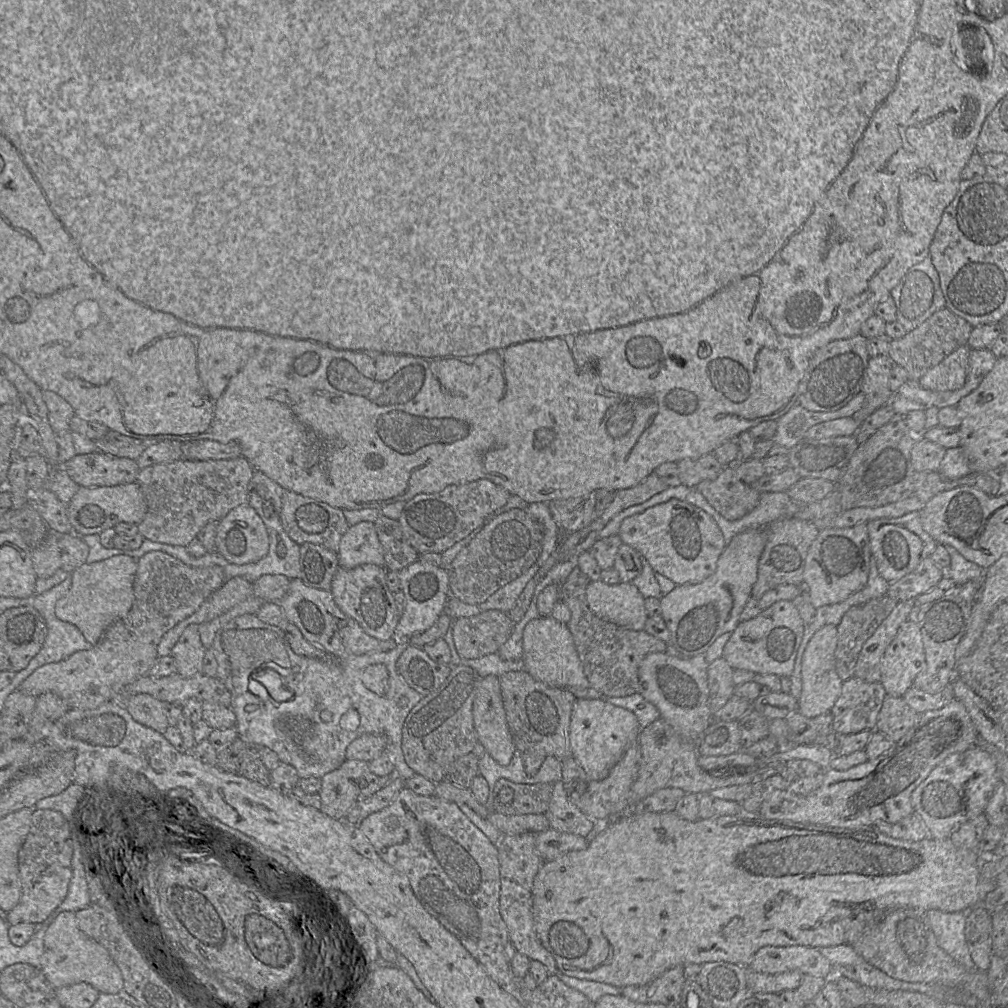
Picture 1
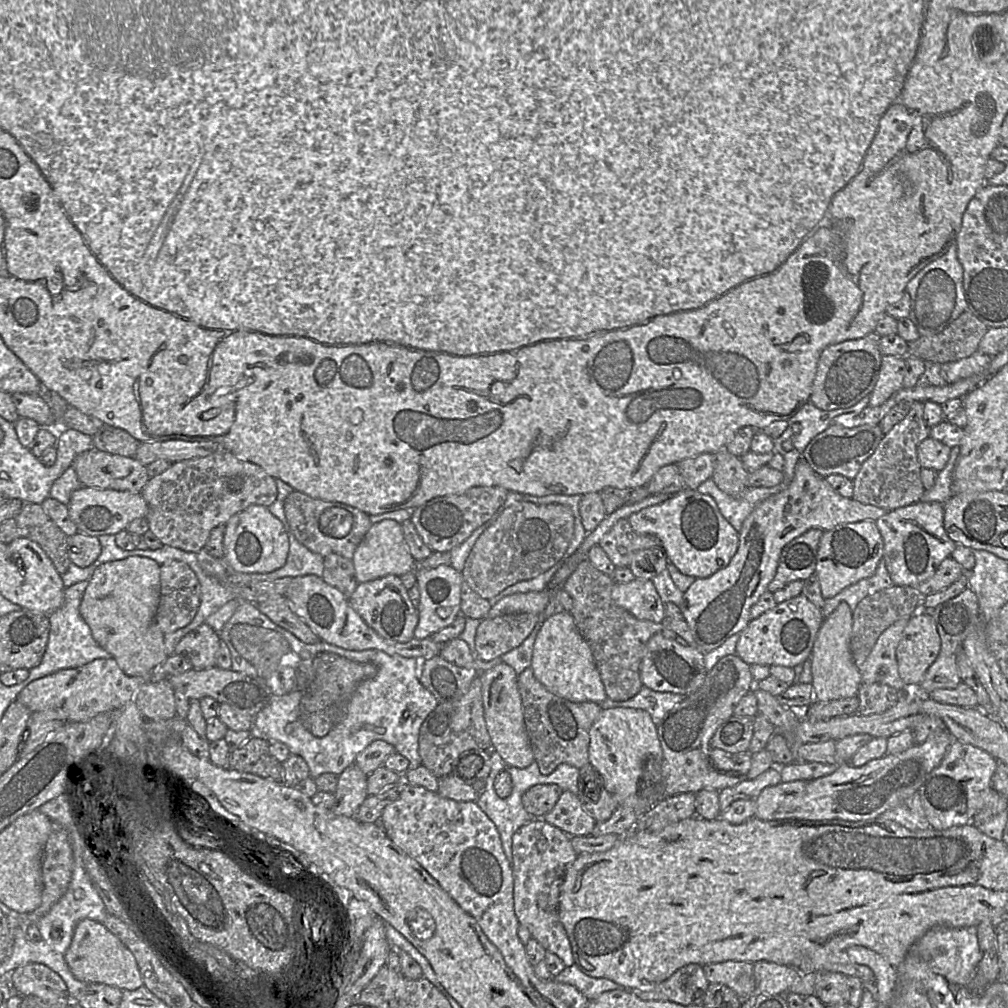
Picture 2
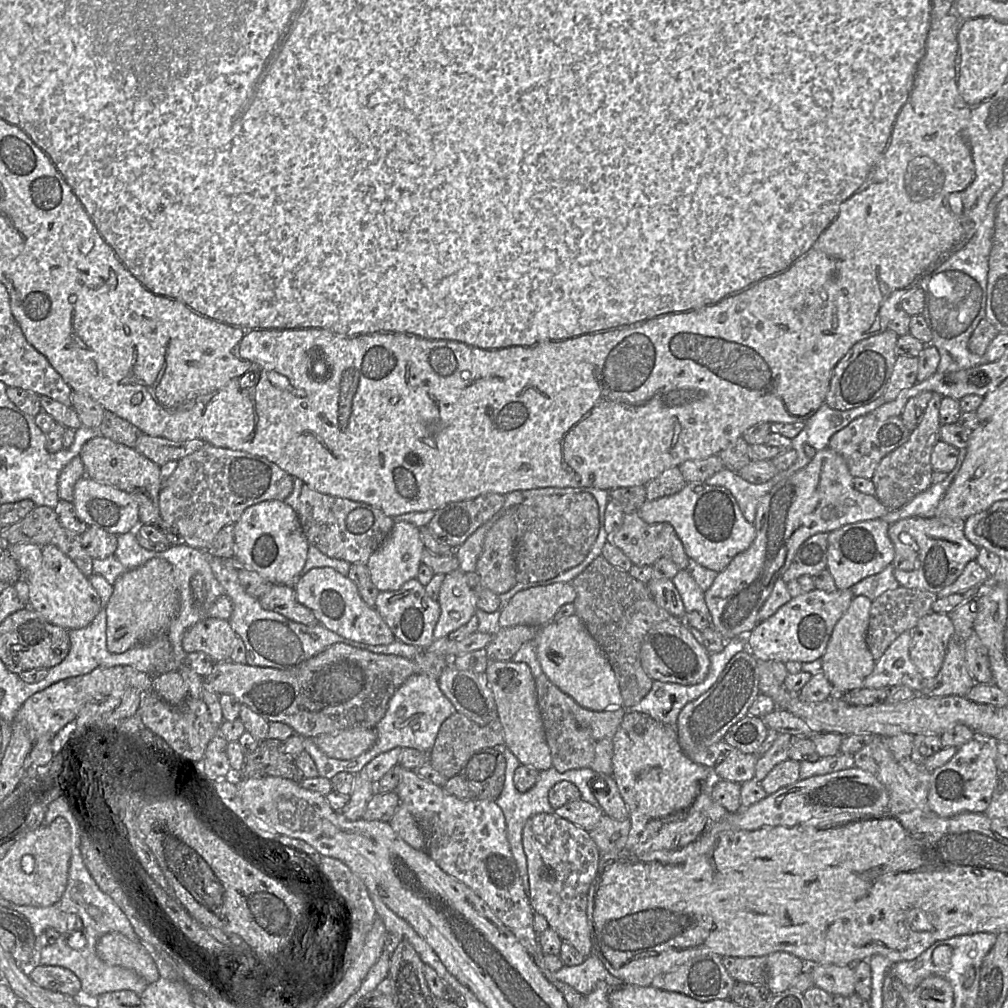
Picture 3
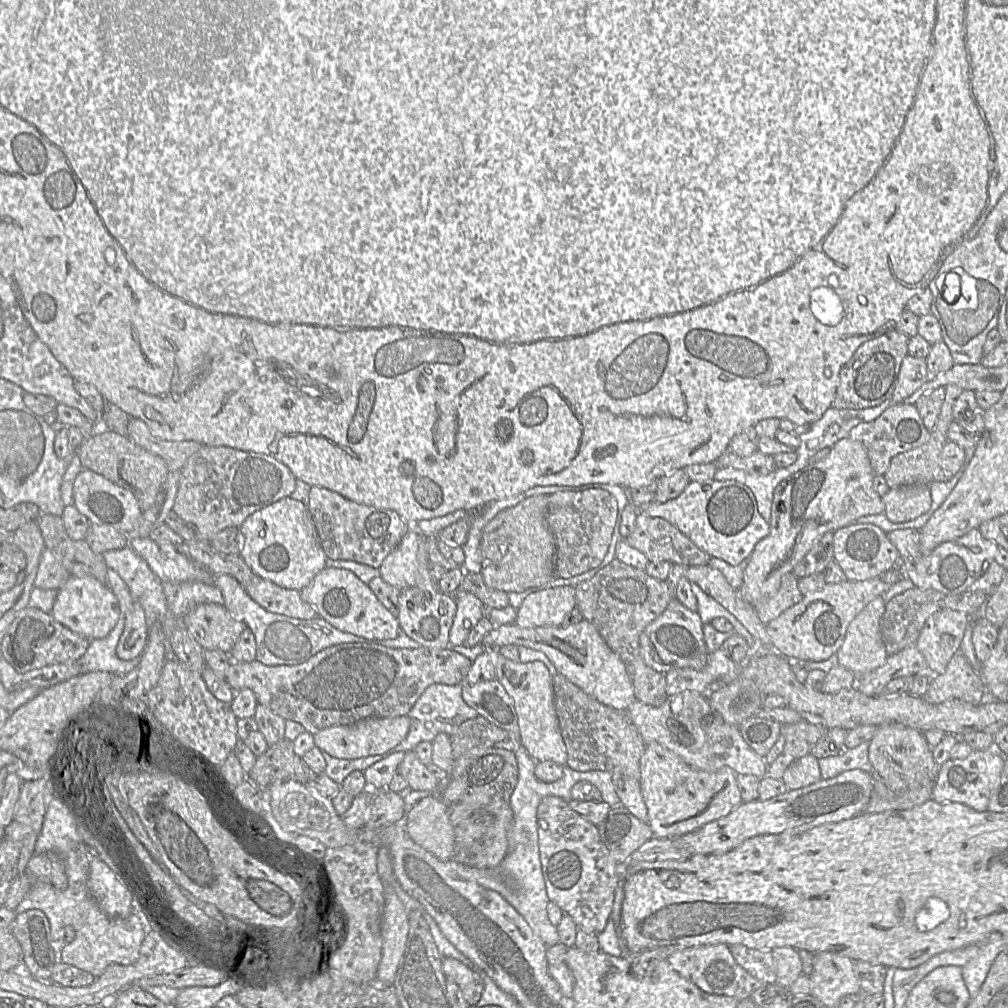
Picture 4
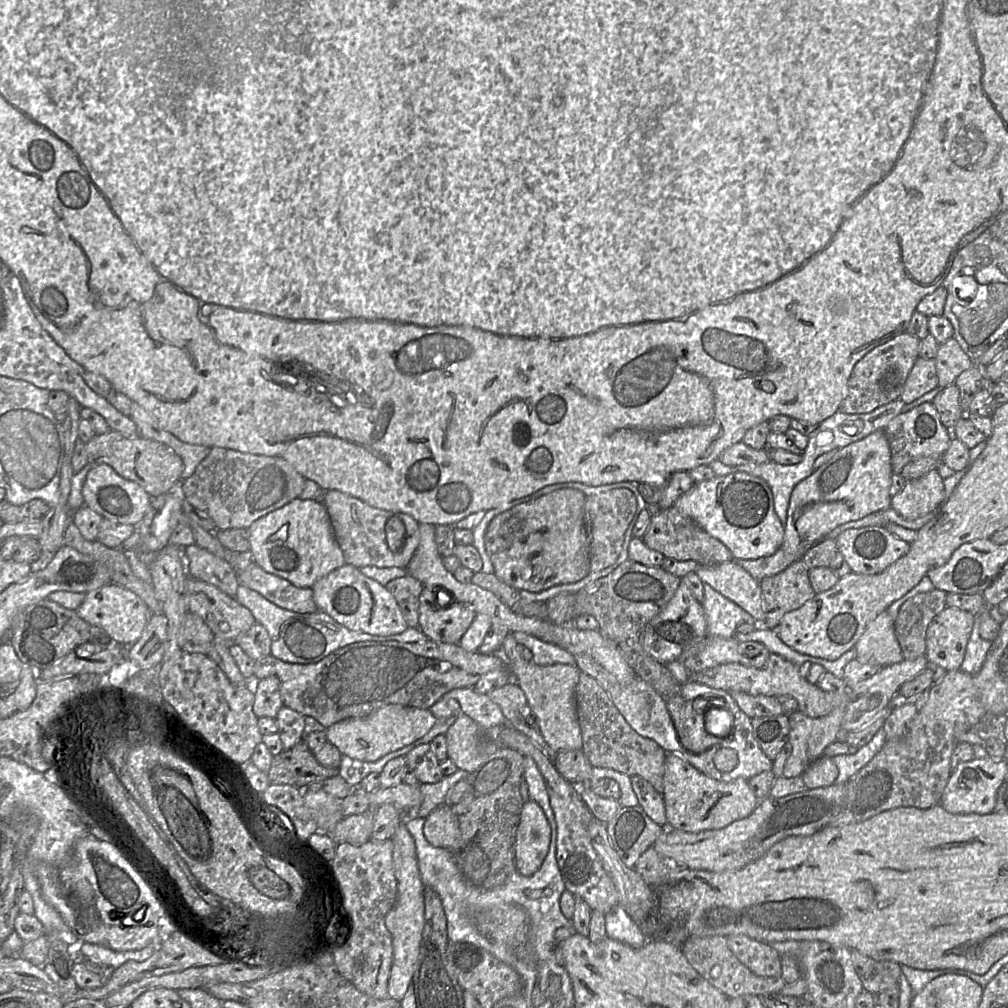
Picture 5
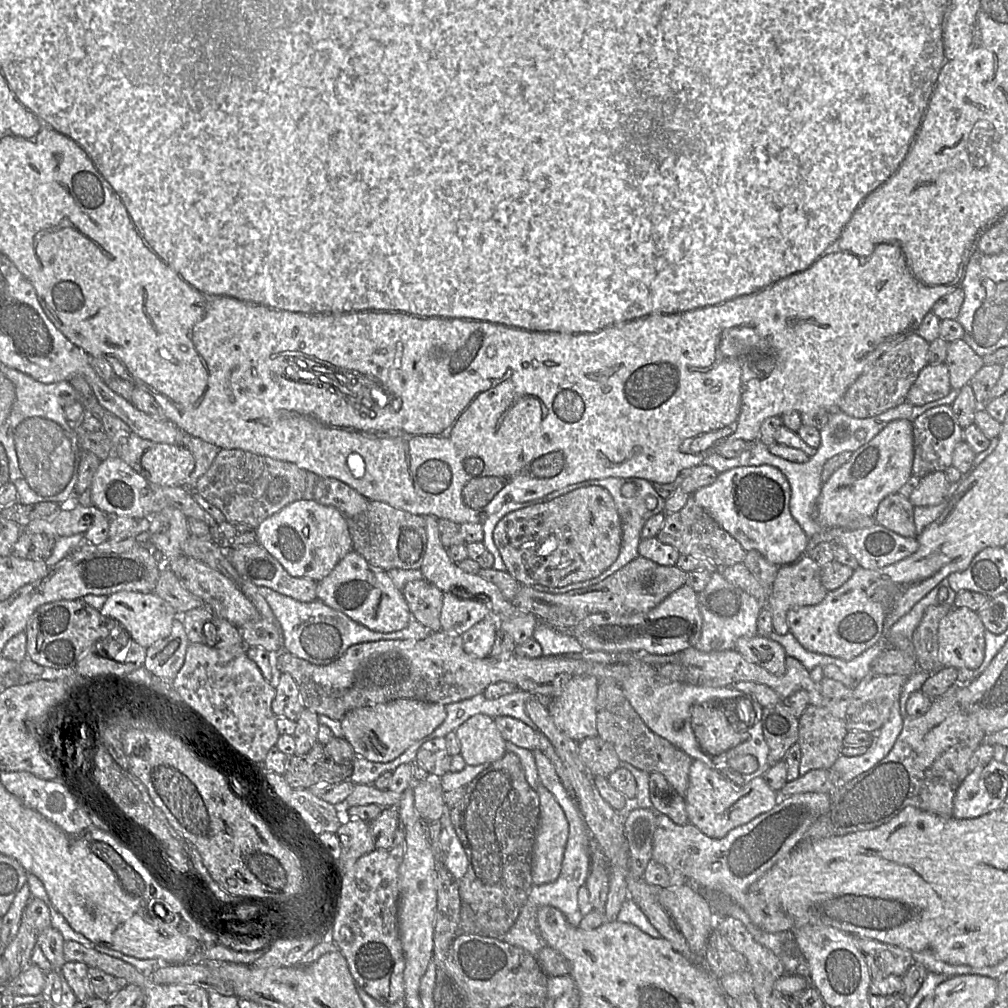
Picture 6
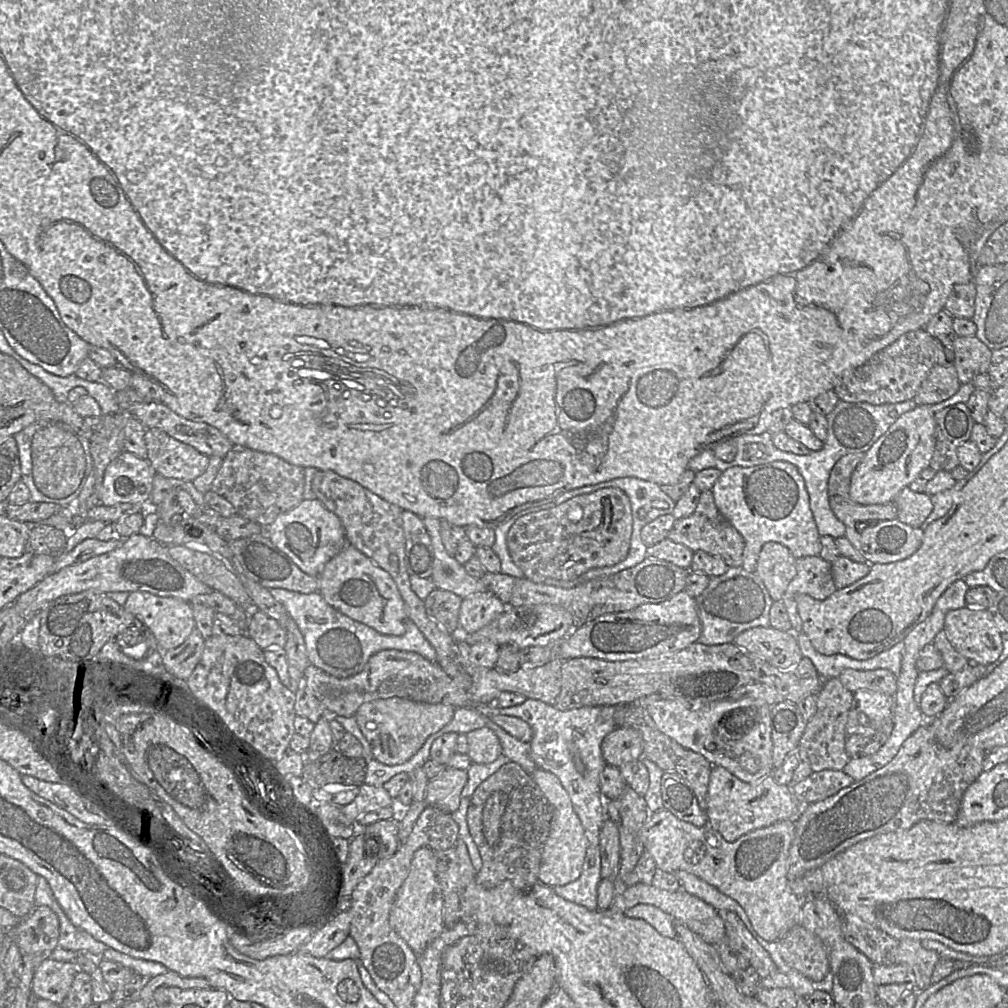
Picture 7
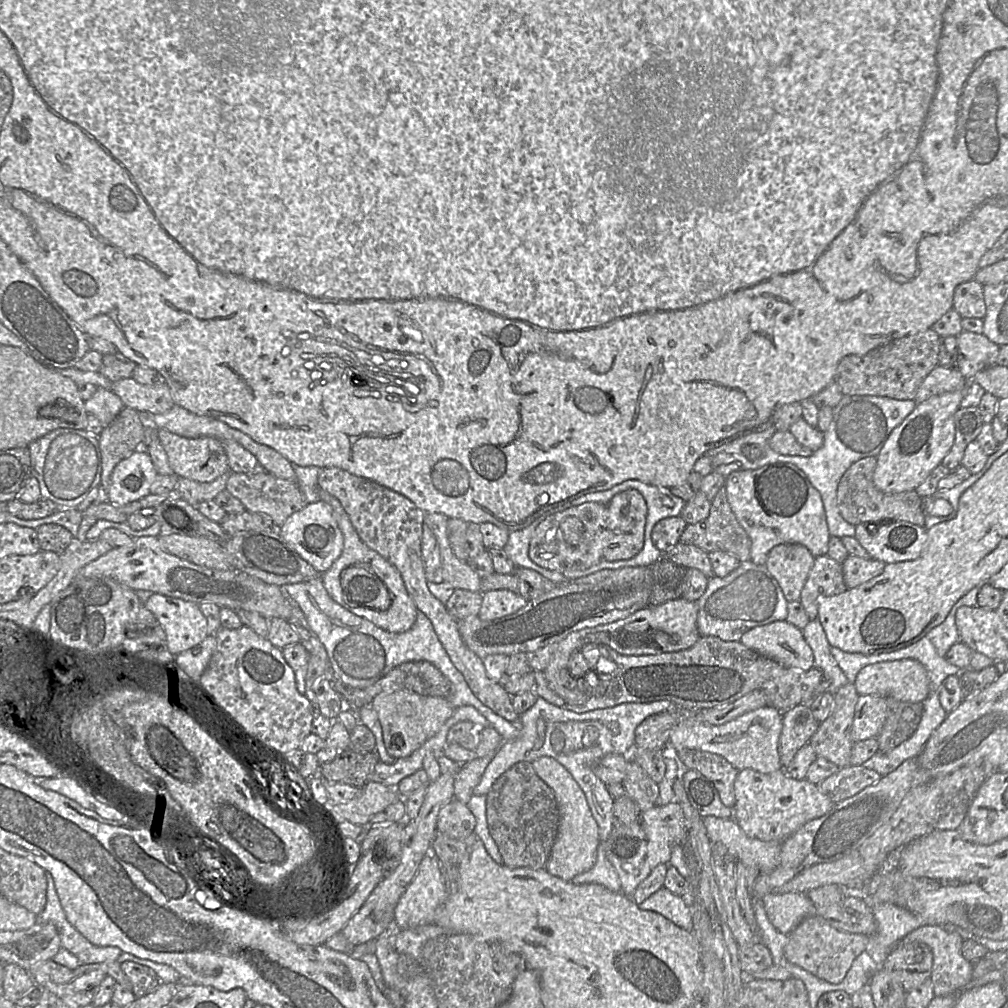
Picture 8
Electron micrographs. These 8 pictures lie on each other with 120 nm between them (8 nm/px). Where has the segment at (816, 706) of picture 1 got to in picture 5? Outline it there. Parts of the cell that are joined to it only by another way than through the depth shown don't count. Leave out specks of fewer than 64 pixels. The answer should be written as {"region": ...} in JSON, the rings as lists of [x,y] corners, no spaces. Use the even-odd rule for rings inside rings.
{"region":[[[887,611],[881,612],[868,624],[853,648],[855,659],[864,664],[884,667],[904,660],[895,635],[894,621]]]}

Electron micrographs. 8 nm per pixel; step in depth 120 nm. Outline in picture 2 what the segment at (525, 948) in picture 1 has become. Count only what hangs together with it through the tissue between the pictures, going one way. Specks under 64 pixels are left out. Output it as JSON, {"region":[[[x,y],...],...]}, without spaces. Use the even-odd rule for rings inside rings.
{"region":[[[543,819],[529,822],[513,834],[511,868],[514,881],[513,897],[516,917],[520,926],[527,928],[531,938],[538,941],[549,953],[557,955],[566,967],[575,964],[569,938],[559,918],[559,897],[565,873],[577,857],[578,854],[571,844],[571,836]]]}

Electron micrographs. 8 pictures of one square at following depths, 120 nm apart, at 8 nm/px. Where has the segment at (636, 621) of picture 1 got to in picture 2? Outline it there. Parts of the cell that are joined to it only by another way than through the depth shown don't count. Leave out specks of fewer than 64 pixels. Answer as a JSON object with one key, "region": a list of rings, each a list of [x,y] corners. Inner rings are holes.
{"region":[[[635,579],[629,583],[615,583],[611,594],[614,603],[640,620],[661,623],[665,619],[664,602],[651,580]]]}

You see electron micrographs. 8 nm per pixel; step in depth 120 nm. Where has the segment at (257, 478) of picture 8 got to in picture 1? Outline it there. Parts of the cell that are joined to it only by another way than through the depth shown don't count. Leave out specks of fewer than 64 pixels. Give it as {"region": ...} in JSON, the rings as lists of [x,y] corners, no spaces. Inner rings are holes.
{"region":[[[243,456],[220,460],[182,459],[140,469],[136,482],[144,495],[147,512],[138,524],[138,534],[154,542],[188,547],[207,523],[219,521],[237,506],[248,504],[253,474],[254,468]]]}

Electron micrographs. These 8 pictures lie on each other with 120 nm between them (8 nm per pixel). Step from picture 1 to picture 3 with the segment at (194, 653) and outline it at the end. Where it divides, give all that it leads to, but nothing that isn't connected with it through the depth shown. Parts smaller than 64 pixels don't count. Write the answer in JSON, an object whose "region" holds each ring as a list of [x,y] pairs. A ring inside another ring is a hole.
{"region":[[[207,618],[184,633],[182,648],[186,654],[204,652],[216,663],[229,661],[237,637],[228,620]]]}

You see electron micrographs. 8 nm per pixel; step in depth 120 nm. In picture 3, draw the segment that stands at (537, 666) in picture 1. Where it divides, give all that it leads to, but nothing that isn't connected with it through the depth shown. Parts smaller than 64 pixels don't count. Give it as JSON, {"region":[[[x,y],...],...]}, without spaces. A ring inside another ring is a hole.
{"region":[[[576,614],[541,627],[533,640],[543,673],[577,704],[593,711],[624,706],[618,681],[607,657]]]}

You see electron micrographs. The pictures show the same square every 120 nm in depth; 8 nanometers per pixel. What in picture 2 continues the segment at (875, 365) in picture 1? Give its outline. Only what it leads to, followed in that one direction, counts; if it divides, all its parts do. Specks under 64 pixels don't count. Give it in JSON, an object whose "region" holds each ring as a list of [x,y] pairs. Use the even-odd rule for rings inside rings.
{"region":[[[882,356],[878,380],[869,395],[868,407],[881,406],[895,392],[903,388],[905,368],[905,356]]]}

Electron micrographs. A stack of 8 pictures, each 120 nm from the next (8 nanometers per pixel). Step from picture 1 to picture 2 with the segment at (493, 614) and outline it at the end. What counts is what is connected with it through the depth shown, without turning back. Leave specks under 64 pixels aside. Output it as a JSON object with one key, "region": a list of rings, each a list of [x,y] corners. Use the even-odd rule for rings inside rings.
{"region":[[[514,613],[483,618],[477,628],[474,641],[475,659],[490,661],[519,646],[539,623],[539,617],[530,613]]]}

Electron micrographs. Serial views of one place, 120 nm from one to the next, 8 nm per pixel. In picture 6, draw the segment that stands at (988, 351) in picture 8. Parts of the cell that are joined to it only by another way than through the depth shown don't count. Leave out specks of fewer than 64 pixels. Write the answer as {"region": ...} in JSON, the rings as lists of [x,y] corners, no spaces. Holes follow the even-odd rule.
{"region":[[[962,339],[948,343],[945,364],[949,370],[951,388],[957,390],[969,384],[971,378],[984,365],[982,357]]]}

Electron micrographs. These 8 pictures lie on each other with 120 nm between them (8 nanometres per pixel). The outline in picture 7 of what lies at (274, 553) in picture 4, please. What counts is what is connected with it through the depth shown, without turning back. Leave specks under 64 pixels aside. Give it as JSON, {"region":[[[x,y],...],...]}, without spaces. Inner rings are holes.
{"region":[[[303,500],[295,508],[280,514],[265,528],[271,542],[285,553],[304,573],[319,576],[325,565],[347,544],[340,519],[320,500]]]}

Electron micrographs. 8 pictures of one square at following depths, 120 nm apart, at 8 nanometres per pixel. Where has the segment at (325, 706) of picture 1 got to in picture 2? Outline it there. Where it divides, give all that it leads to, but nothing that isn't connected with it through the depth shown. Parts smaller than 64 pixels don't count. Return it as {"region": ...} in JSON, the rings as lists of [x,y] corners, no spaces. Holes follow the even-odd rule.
{"region":[[[330,645],[330,649],[325,649],[324,652],[334,653],[339,656],[345,657],[351,661],[355,661],[355,662],[359,662],[359,663],[371,662],[378,667],[378,673],[375,677],[373,677],[371,679],[364,680],[357,686],[355,691],[352,693],[352,695],[349,697],[349,699],[345,703],[345,714],[342,717],[342,719],[339,722],[337,722],[333,726],[333,728],[325,736],[316,737],[310,731],[307,730],[307,728],[304,726],[304,724],[302,722],[302,711],[301,711],[302,692],[299,689],[294,689],[286,694],[280,695],[280,668],[276,669],[276,671],[274,671],[274,674],[271,675],[271,677],[265,679],[267,685],[271,689],[272,696],[271,696],[269,702],[266,704],[266,706],[263,709],[261,709],[257,713],[257,715],[254,717],[254,723],[253,723],[253,727],[251,729],[252,737],[265,738],[269,741],[280,741],[280,742],[286,744],[287,747],[289,748],[291,754],[301,756],[307,762],[308,767],[309,767],[309,773],[310,773],[309,777],[313,778],[313,779],[319,777],[321,774],[324,774],[324,773],[334,773],[337,775],[341,774],[347,767],[354,764],[355,760],[356,760],[356,756],[363,749],[365,749],[370,743],[372,743],[375,740],[383,740],[383,741],[388,742],[392,746],[394,746],[395,752],[401,754],[402,756],[404,756],[408,759],[409,769],[415,769],[415,768],[419,767],[422,764],[421,757],[420,757],[419,751],[418,751],[419,731],[420,731],[421,725],[423,724],[426,717],[435,709],[435,707],[439,703],[439,701],[435,698],[435,696],[429,690],[427,690],[421,684],[421,682],[419,680],[419,667],[420,667],[421,660],[419,660],[415,657],[404,657],[401,655],[389,655],[389,654],[387,654],[381,650],[377,650],[377,649],[367,649],[367,650],[363,650],[363,651],[355,651],[355,650],[347,650],[347,649],[344,649],[344,648],[335,646],[335,645]]]}

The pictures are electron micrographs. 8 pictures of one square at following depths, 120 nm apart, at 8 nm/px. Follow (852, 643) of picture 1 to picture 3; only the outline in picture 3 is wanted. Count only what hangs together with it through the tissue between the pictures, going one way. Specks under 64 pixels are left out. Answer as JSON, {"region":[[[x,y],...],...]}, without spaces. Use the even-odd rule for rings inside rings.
{"region":[[[898,586],[872,600],[866,643],[874,660],[878,661],[897,637],[910,632],[922,617],[929,614],[938,598],[938,594],[931,591]]]}

